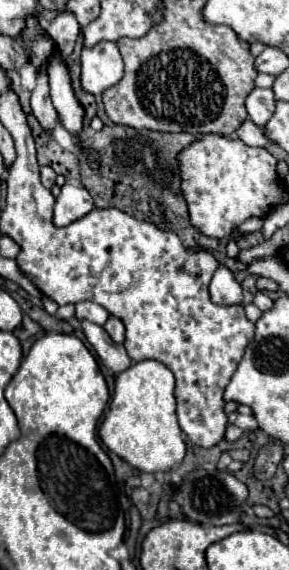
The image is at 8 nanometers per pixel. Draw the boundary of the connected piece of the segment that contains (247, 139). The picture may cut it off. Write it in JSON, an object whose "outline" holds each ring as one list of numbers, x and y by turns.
{"outline":[[246,119,236,133,238,133,238,137,240,137,246,145,252,145,252,147,268,147,268,145,272,143,272,141,262,133,262,127,254,125,250,119]]}

